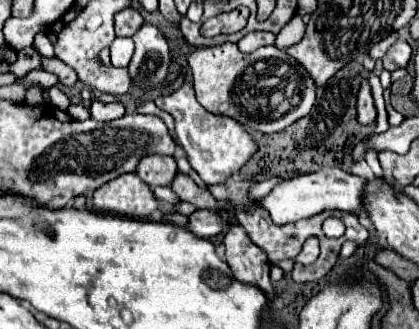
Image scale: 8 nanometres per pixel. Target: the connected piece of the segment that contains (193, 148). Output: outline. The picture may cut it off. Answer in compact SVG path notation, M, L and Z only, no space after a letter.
M184 68L182 74L186 76L182 88L176 90L174 94L170 94L170 96L158 94L154 98L154 104L174 116L178 142L182 144L190 166L198 172L198 176L204 180L204 184L208 184L208 186L210 184L222 184L224 180L228 180L234 172L238 172L258 152L258 144L242 128L242 124L238 124L234 118L206 112L194 96L194 86L188 78L188 70Z

